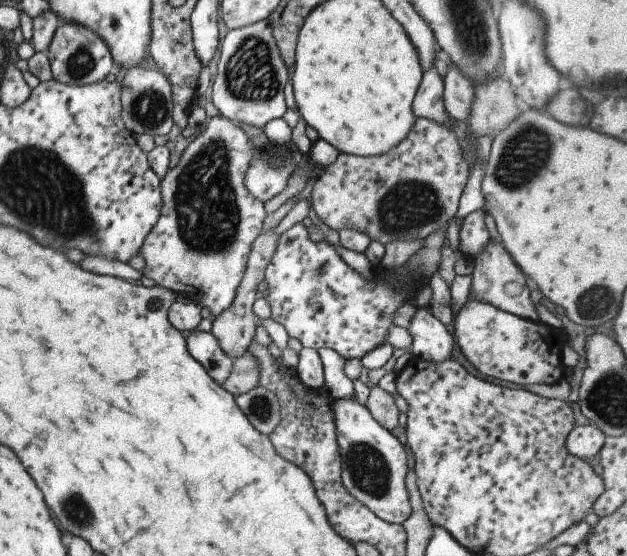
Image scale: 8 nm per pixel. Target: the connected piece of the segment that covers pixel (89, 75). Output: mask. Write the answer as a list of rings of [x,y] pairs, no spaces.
[[[76,22],[61,23],[46,51],[53,79],[62,84],[72,84],[72,86],[96,84],[96,82],[106,80],[108,74],[115,72],[116,69],[108,44],[96,32],[84,28]]]

